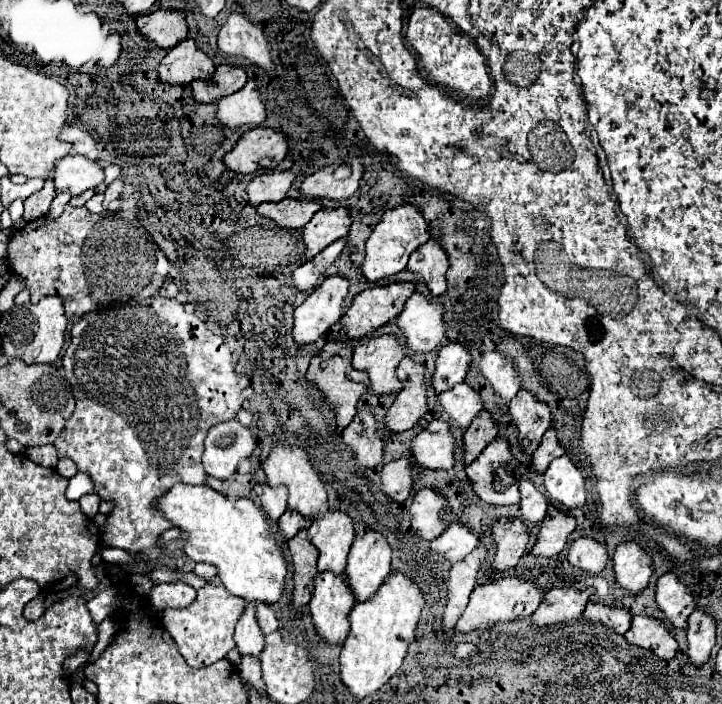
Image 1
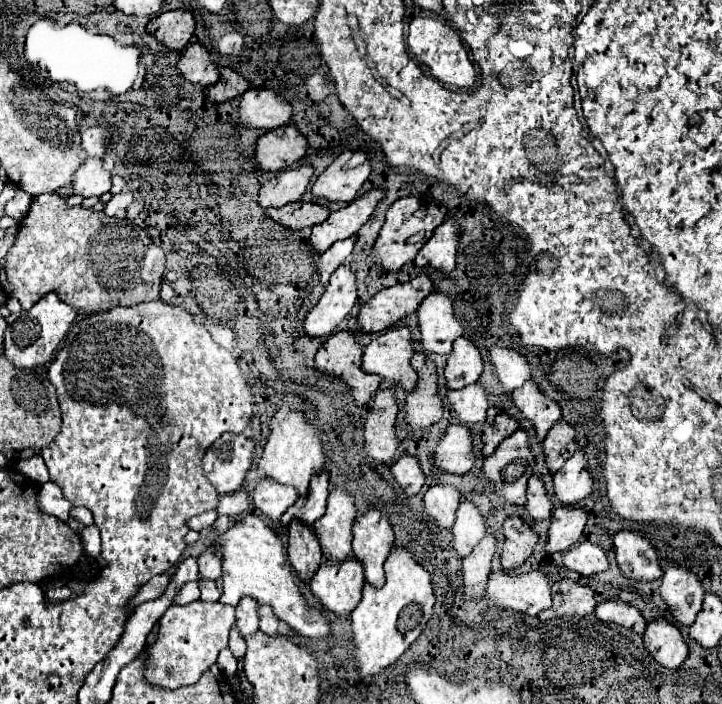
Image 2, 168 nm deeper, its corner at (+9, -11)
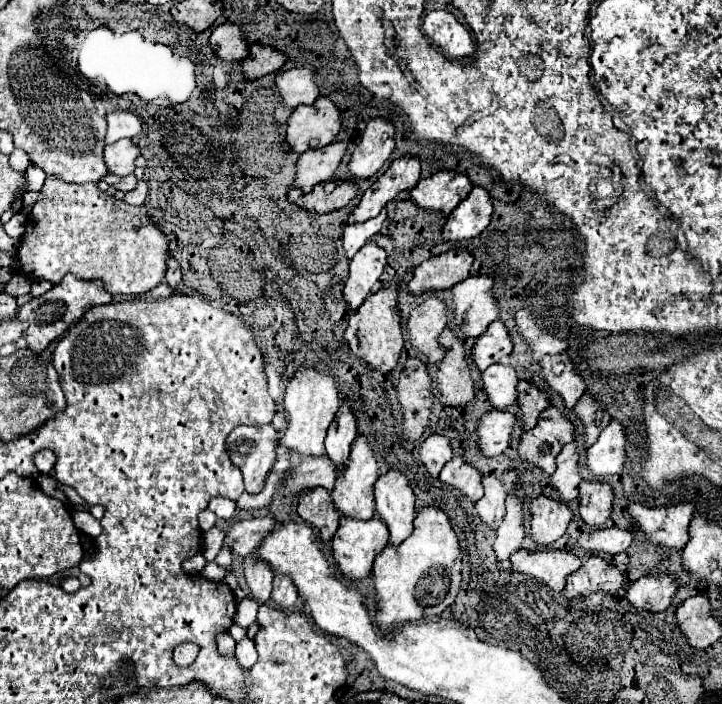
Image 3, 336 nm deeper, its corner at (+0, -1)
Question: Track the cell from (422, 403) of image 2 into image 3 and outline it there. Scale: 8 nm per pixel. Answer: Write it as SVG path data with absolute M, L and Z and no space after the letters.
M445 329L439 335L439 345L445 347L445 357L437 369L437 389L445 407L467 405L475 397L469 363L465 359L463 343L455 331Z

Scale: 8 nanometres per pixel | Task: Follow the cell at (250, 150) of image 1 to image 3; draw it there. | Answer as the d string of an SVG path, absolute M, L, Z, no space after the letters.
M319 97L313 105L299 105L291 113L285 141L295 153L321 149L335 141L339 127L339 109L329 99Z

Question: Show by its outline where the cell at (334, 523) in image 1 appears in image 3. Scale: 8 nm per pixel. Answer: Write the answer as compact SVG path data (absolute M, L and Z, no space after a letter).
M357 437L351 445L351 453L349 453L349 461L347 461L347 469L343 473L339 473L335 487L331 491L331 499L335 509L343 515L343 517L351 517L357 521L369 521L375 515L375 503L373 503L373 485L377 481L377 461L373 457L373 451L367 443L365 437Z

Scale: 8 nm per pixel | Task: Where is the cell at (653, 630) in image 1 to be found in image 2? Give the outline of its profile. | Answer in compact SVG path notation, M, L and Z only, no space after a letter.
M664 617L648 623L644 633L644 645L650 655L668 669L680 667L690 653L680 629Z

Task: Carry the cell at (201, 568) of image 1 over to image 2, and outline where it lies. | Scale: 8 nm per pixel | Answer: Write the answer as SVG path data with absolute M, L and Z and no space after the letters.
M206 551L198 557L198 565L200 565L200 575L208 577L208 579L220 579L222 575L222 559L216 557L214 551Z

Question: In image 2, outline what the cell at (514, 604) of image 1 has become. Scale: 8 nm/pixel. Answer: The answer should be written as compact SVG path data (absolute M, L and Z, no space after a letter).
M492 571L486 597L490 605L538 615L552 605L550 579L542 571L510 575L508 571Z

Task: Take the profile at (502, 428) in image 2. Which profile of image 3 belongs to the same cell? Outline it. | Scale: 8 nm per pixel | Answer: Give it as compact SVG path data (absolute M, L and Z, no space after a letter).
M521 381L517 385L517 407L521 409L523 431L529 431L529 429L535 427L539 413L549 407L549 399L535 385Z

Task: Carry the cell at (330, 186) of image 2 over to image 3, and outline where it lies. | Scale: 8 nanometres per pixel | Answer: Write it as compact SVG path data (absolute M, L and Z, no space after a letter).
M371 119L363 131L361 141L357 143L355 151L351 153L351 159L347 163L347 169L357 179L373 177L383 163L389 159L395 141L393 141L393 125L383 119Z

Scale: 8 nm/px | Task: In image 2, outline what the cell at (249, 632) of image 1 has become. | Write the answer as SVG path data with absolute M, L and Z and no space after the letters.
M244 595L240 599L240 603L236 605L236 627L240 629L240 633L252 635L258 629L258 603L256 599Z

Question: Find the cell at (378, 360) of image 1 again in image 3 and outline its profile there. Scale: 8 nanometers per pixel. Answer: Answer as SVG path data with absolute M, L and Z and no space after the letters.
M427 297L421 305L417 305L411 311L411 321L409 323L411 325L403 327L405 341L415 351L419 351L425 357L425 361L439 363L445 355L445 349L439 347L439 343L437 343L439 333L447 325L445 303L435 299L435 297Z

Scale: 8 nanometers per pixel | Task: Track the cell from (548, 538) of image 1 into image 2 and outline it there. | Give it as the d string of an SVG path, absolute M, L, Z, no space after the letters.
M556 507L550 525L550 539L546 545L548 553L566 551L578 543L584 533L588 513L576 507Z

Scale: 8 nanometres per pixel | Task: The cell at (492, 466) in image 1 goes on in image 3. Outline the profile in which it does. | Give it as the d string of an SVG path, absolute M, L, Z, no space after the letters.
M549 407L539 415L537 425L521 435L517 451L523 461L533 463L549 477L555 471L557 453L569 441L573 441L573 425L559 409Z

